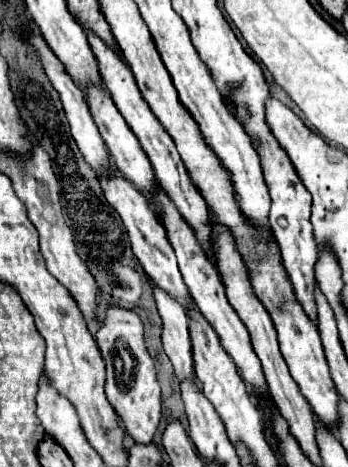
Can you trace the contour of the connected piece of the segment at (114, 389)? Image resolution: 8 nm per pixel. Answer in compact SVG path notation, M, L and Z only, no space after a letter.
M111 307L107 311L105 323L95 335L95 343L107 369L105 393L115 413L119 415L119 421L123 423L127 435L135 439L135 443L151 443L161 421L161 389L155 377L153 359L149 357L143 341L143 323L139 315L127 309Z

